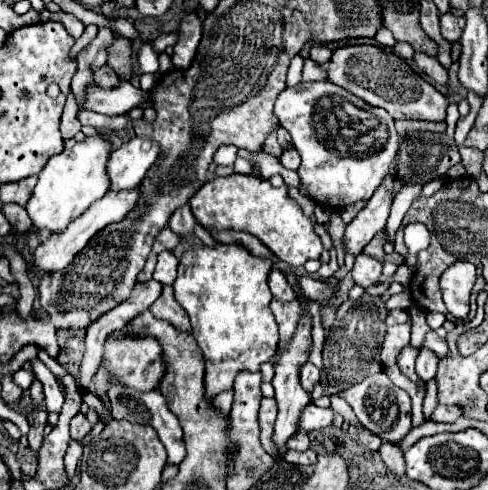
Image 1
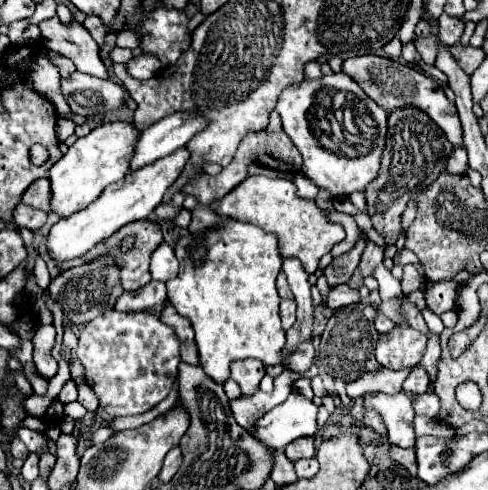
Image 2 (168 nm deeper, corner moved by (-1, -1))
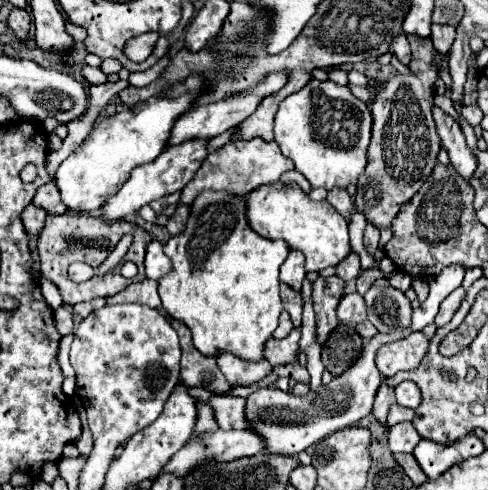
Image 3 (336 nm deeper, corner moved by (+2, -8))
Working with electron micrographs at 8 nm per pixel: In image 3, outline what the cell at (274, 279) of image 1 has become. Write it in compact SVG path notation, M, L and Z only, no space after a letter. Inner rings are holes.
M280 284L280 298L282 298L284 310L292 316L292 324L300 326L300 320L302 320L302 298L300 298L300 294L294 292L292 288L288 288L288 284Z

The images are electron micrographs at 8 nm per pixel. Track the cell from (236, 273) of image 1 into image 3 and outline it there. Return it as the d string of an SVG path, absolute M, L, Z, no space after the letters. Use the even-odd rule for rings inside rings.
M202 192L194 204L192 204L192 214L190 214L190 220L186 224L186 230L178 236L172 236L166 244L164 244L164 252L166 256L172 260L172 272L166 274L162 280L160 280L160 298L162 298L162 308L176 320L182 320L190 332L192 332L192 340L194 340L194 346L204 354L204 356L212 356L216 358L218 354L222 352L230 352L242 360L248 360L248 362L260 362L264 360L264 344L268 342L268 338L272 338L272 332L276 330L278 326L278 316L280 312L284 310L282 308L282 302L280 302L280 294L278 294L278 268L280 264L286 260L290 248L288 244L284 244L284 240L268 240L268 238L262 238L258 236L246 222L246 196L232 196L228 192Z

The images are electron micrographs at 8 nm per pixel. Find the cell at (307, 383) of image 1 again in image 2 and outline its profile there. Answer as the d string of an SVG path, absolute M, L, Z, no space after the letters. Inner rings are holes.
M303 341L287 359L289 367L293 371L307 371L313 363L313 357L315 357L315 351L313 351L313 343L311 341Z

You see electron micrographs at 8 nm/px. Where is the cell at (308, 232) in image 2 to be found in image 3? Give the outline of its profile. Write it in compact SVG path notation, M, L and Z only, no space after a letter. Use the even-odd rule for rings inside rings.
M264 184L248 194L246 218L256 234L264 238L280 238L290 248L298 248L306 256L306 272L318 272L328 266L336 266L348 252L348 224L344 218L324 200L312 202L298 186Z

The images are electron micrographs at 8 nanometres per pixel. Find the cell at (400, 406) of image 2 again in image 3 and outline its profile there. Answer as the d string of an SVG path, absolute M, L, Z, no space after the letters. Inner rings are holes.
M400 422L388 428L388 444L392 452L412 452L420 442L420 434L410 422Z

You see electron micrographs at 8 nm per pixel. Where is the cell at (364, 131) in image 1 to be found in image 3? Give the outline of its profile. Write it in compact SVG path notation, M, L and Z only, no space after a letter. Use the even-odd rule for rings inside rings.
M312 78L302 90L298 90L296 94L290 94L280 102L274 118L276 144L280 146L282 154L296 164L296 170L306 176L312 188L346 190L350 184L356 184L356 180L360 178L360 172L364 172L370 138L372 138L372 112L368 104L358 100L348 86L338 86L330 80L318 82Z

